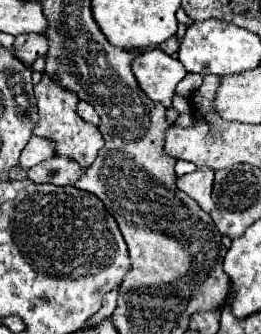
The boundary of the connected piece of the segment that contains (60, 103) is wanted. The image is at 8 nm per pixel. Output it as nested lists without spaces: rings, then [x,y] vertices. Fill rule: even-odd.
[[[43,71],[41,81],[35,85],[35,97],[37,97],[37,109],[39,109],[39,123],[35,127],[35,135],[53,139],[57,143],[57,149],[55,149],[57,155],[71,157],[77,163],[81,163],[83,167],[89,167],[95,161],[97,151],[103,147],[103,135],[97,129],[97,125],[91,125],[77,115],[79,95],[75,91],[63,87],[59,81],[51,79]]]

